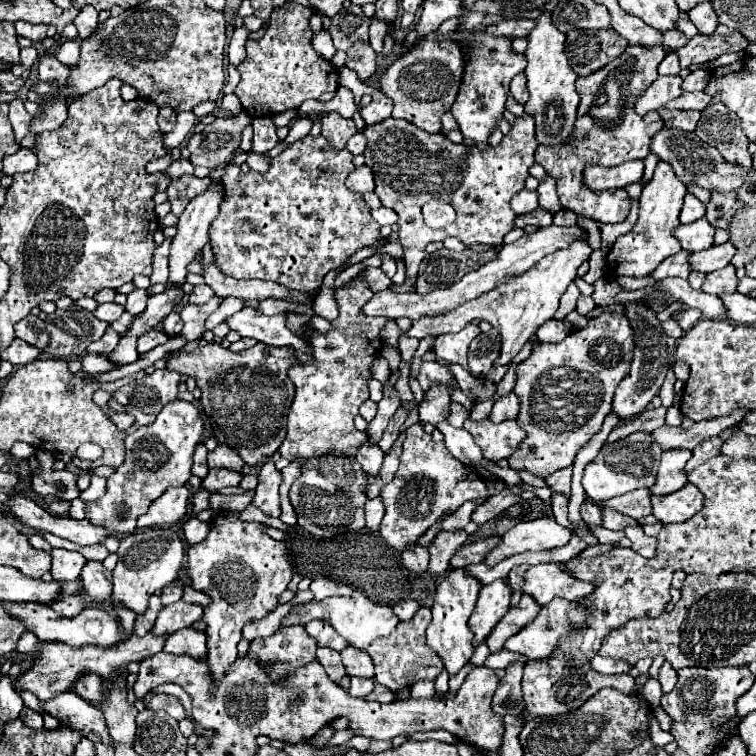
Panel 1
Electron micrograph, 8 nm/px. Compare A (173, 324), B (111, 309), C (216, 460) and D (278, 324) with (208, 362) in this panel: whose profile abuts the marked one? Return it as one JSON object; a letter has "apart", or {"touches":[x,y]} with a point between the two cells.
{"A":"apart","B":"apart","C":{"touches":[234,450]},"D":{"touches":[277,346]}}

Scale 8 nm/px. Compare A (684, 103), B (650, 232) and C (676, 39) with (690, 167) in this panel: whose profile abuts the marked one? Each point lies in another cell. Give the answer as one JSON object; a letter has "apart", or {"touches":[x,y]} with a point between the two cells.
{"A":"apart","B":{"touches":[674,171]},"C":"apart"}

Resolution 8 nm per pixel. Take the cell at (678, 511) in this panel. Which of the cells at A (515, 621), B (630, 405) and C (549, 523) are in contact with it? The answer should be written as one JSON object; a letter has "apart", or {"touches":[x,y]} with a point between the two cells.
{"A":"apart","B":"apart","C":"apart"}

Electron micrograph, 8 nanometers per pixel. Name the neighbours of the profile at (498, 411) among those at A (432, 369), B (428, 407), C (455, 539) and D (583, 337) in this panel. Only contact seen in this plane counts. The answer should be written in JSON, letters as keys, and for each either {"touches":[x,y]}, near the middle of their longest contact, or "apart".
{"A":"apart","B":"apart","C":"apart","D":{"touches":[519,403]}}

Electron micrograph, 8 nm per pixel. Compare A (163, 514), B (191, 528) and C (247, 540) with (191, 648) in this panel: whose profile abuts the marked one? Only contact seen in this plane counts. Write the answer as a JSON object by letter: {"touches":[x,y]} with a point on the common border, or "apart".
{"A":"apart","B":"apart","C":{"touches":[207,645]}}

